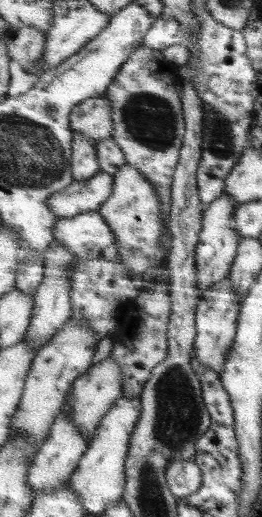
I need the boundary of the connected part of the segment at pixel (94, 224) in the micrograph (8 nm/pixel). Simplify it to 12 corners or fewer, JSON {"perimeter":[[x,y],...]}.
{"perimeter":[[98,211],[61,218],[56,241],[76,258],[122,261]]}

